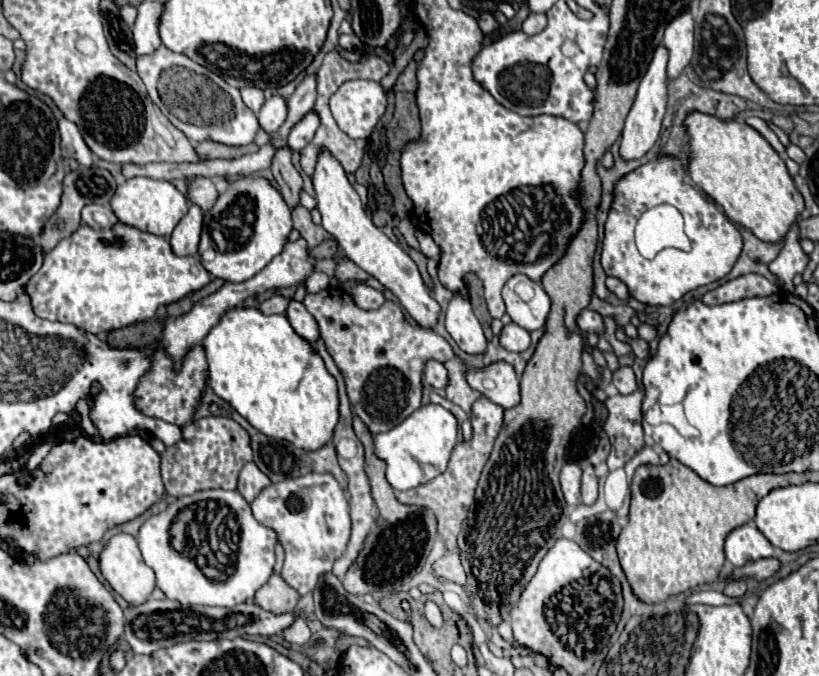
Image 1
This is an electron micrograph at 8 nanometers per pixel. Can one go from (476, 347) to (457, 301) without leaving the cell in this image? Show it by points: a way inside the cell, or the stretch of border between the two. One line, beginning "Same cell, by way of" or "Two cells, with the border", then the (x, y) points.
Same cell, by way of (477, 346)

